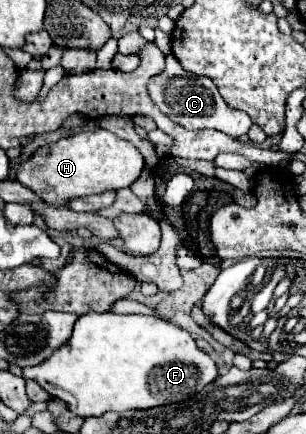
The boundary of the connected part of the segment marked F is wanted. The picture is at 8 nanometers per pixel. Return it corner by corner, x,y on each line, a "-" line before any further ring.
87,312
77,318
73,334
65,346
57,348
45,362
23,368
23,378
35,380
53,398
63,400
75,416
89,418
103,416
105,412
125,412
133,408
141,410
183,402
217,378
217,366
195,346
189,332
163,318
143,314
125,316
115,312

